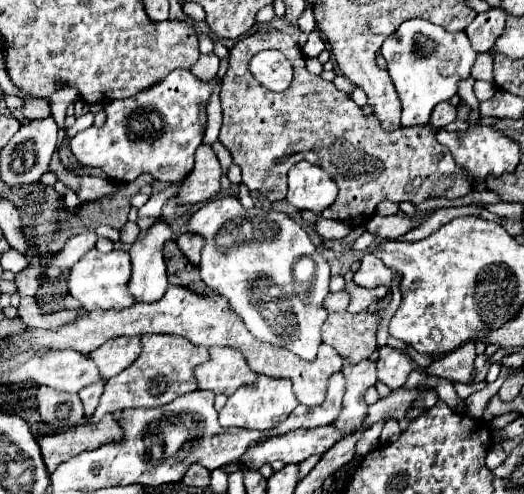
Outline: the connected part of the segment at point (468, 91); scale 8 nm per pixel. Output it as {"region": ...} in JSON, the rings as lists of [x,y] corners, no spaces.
{"region":[[[467,77],[467,79],[463,79],[461,83],[459,83],[459,97],[473,109],[473,122],[479,118],[479,101],[473,93],[473,83],[475,83],[475,79],[473,77]]]}

